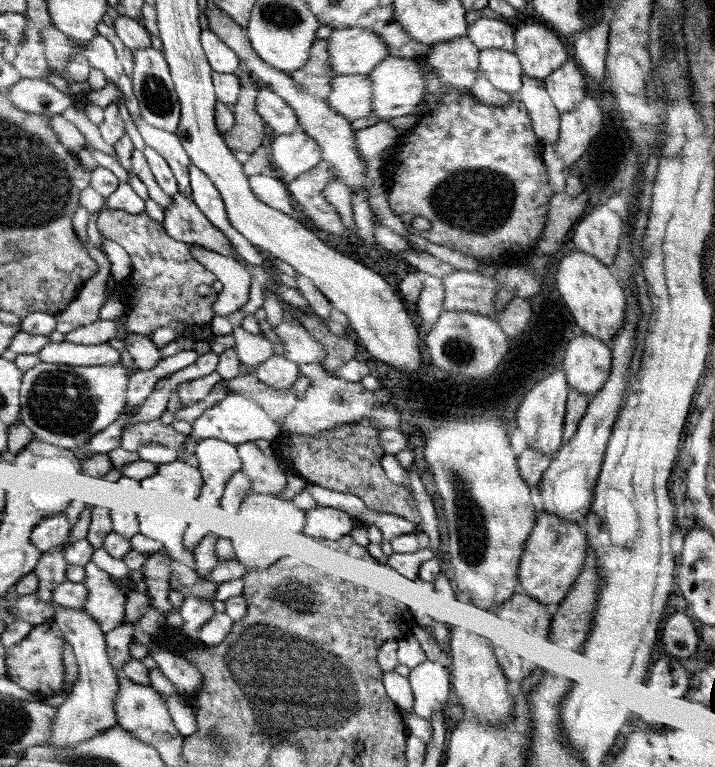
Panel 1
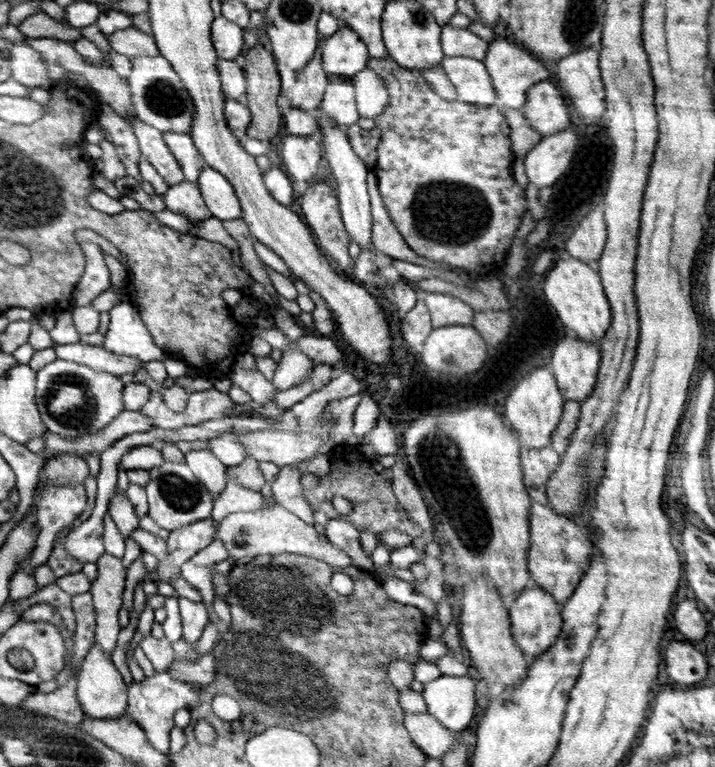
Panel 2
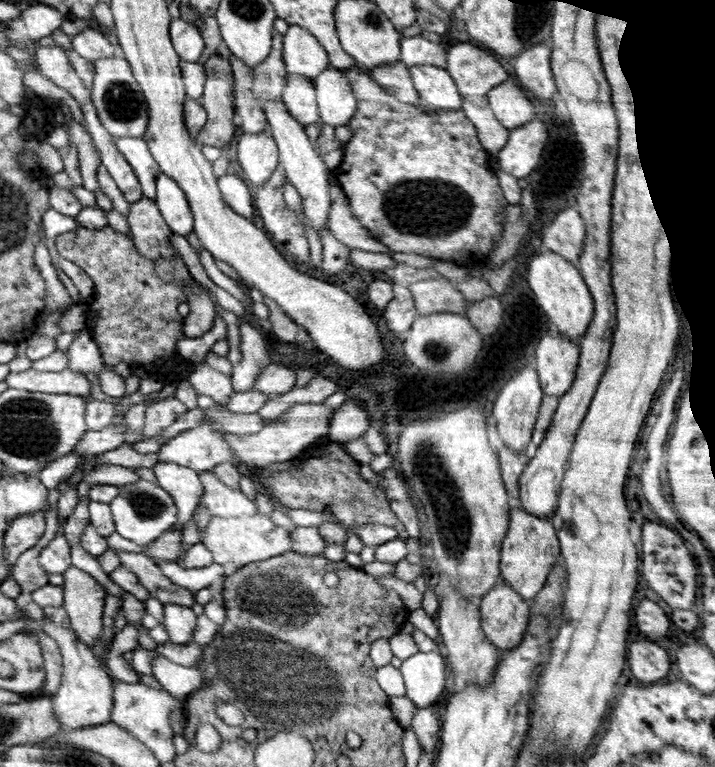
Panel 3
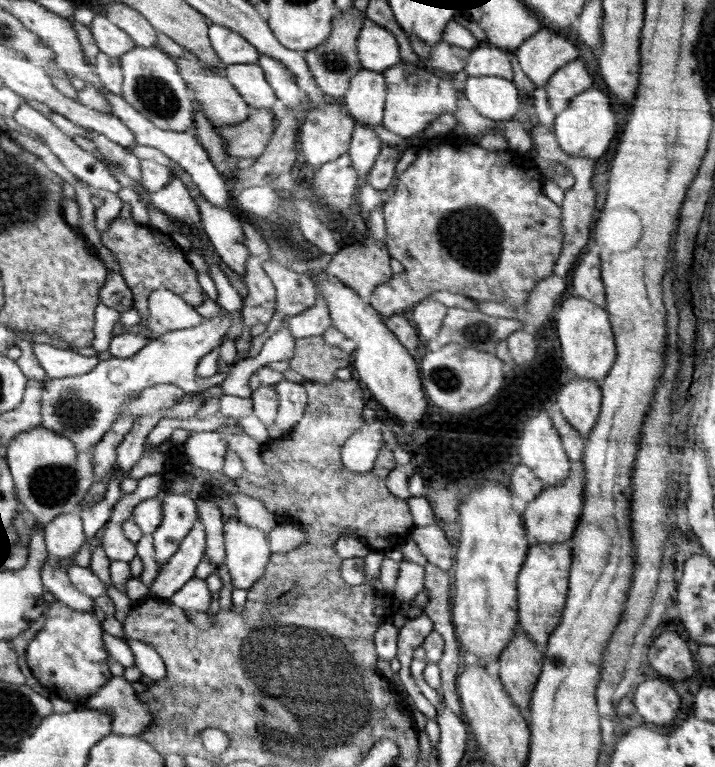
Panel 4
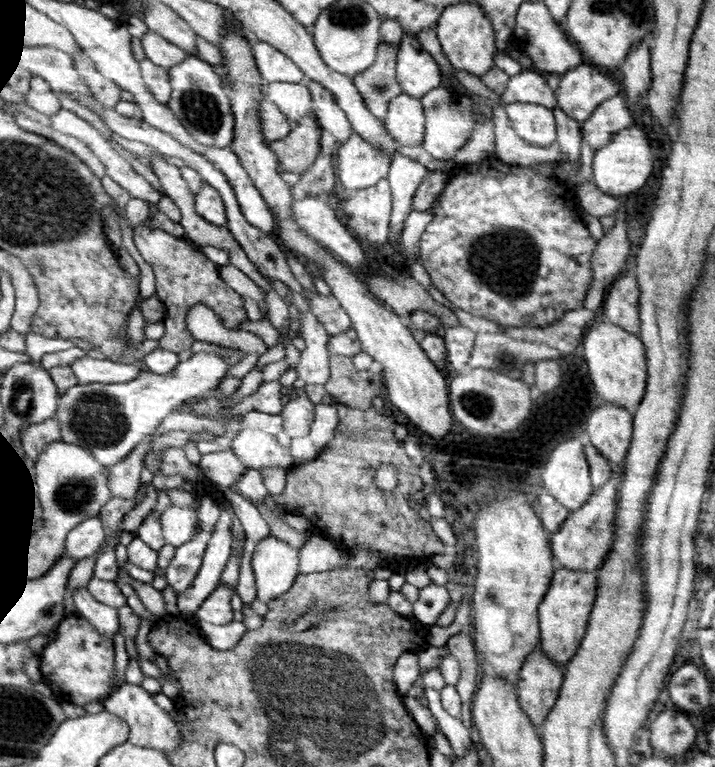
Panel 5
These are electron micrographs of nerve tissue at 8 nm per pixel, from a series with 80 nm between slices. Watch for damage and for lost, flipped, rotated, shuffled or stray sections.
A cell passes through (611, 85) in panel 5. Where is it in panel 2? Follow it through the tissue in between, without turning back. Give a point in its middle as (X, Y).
(513, 69)

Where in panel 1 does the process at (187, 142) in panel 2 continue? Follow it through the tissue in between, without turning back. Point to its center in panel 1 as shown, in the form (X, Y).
(169, 145)

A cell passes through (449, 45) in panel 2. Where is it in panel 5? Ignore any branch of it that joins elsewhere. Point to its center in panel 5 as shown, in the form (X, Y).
(526, 87)

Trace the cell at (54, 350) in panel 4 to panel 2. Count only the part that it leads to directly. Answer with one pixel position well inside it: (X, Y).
(100, 358)

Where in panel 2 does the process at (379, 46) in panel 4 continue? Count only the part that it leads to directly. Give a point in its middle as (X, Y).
(345, 55)

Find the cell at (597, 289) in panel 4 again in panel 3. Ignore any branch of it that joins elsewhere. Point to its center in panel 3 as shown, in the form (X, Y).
(566, 238)

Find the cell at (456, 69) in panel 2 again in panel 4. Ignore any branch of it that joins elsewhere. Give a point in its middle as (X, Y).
(494, 98)

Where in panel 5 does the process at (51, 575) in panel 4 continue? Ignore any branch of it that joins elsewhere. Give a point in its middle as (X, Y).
(105, 619)

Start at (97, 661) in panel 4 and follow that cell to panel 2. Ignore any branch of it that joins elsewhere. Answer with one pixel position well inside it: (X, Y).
(46, 642)

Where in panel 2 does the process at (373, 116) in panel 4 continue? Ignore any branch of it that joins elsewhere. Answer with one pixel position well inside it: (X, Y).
(340, 103)

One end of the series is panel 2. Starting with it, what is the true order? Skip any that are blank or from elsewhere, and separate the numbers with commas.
2, 3, 1, 5, 4

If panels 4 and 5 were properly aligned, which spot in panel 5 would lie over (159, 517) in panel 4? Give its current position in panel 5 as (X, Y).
(182, 531)

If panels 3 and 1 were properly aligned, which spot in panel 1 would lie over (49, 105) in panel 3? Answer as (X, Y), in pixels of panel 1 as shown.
(96, 85)

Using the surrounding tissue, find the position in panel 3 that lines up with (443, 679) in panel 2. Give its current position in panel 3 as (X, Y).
(420, 656)

